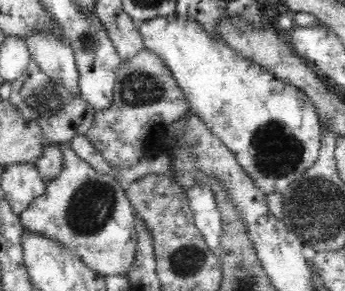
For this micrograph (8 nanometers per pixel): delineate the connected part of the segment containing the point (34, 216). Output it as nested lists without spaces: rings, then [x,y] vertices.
[[[70,142],[58,145],[63,151],[63,171],[47,183],[44,193],[21,213],[21,223],[26,232],[46,236],[56,240],[62,247],[73,251],[90,269],[100,275],[127,275],[130,271],[137,249],[135,233],[136,218],[131,201],[126,197],[125,189],[120,187],[117,179],[108,173],[98,173],[90,168],[86,161],[80,160],[70,147]]]

